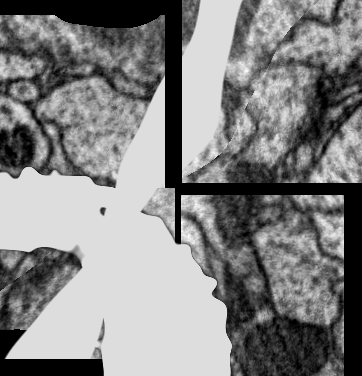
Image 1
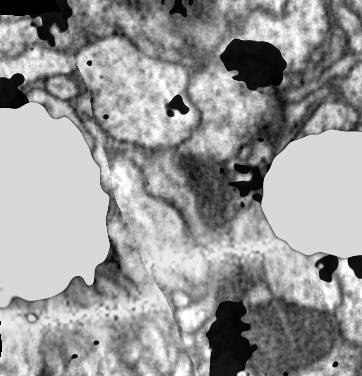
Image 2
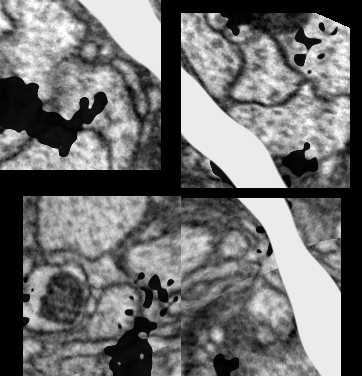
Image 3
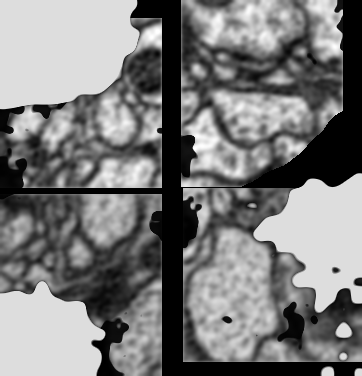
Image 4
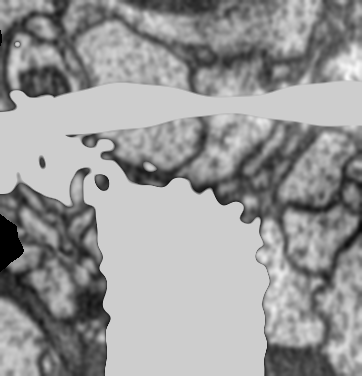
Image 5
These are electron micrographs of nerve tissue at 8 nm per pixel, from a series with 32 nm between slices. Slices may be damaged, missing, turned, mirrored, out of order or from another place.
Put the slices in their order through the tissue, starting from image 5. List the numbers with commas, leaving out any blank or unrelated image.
5, 3, 4, 2, 1

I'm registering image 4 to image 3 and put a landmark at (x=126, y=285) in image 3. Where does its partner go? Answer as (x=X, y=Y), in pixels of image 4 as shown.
(x=128, y=141)

